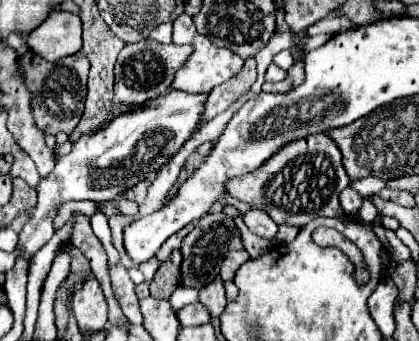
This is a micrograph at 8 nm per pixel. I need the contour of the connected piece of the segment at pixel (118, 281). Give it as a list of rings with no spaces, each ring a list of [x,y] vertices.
[[[119,263],[119,265],[109,265],[109,275],[111,275],[111,285],[113,285],[113,293],[115,299],[123,311],[123,315],[135,323],[141,325],[143,323],[143,315],[139,313],[139,299],[133,291],[133,281],[127,275],[127,269]]]

